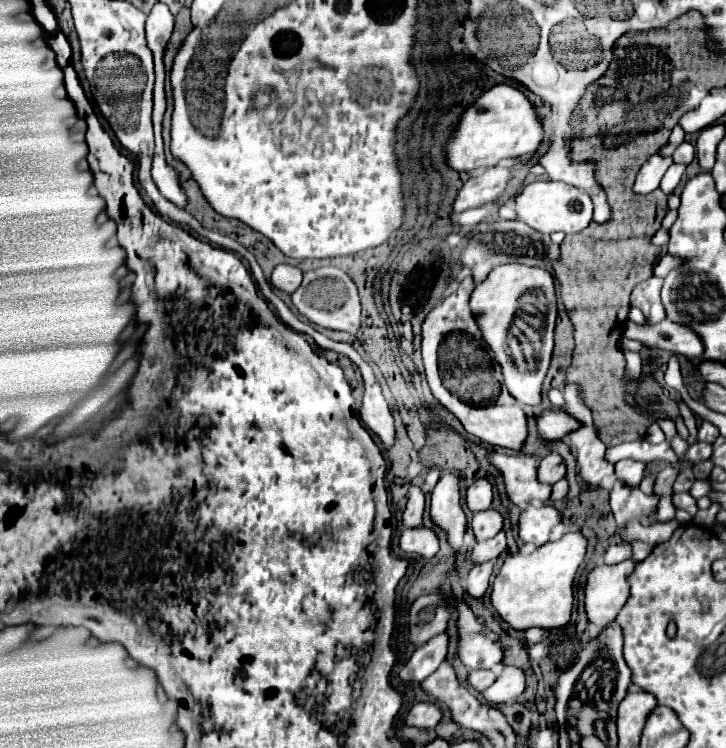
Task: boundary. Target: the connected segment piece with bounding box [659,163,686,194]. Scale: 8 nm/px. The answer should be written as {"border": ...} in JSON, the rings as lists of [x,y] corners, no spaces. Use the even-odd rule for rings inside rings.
{"border":[[[672,164],[666,173],[664,174],[664,177],[662,178],[660,182],[659,188],[665,193],[670,194],[674,191],[674,189],[678,186],[680,183],[680,180],[685,173],[686,166],[683,164]]]}

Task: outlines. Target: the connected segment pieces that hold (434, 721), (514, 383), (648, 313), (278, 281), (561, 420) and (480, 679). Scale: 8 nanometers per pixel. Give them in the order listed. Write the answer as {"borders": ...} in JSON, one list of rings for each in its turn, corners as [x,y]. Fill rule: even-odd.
{"borders":[[[[414,703],[412,709],[406,713],[404,723],[416,729],[432,729],[438,725],[442,717],[442,709],[432,703]]],[[[520,263],[500,265],[474,287],[470,309],[484,343],[502,367],[504,383],[510,395],[518,403],[538,405],[540,389],[554,349],[554,321],[558,315],[552,273],[542,267],[528,267]]],[[[650,277],[648,281],[642,281],[632,289],[630,303],[642,309],[646,325],[658,323],[666,317],[664,307],[660,303],[660,289],[662,289],[662,279],[658,277]]],[[[276,265],[270,281],[276,289],[284,293],[294,293],[302,281],[302,271],[294,265]]],[[[542,411],[536,417],[536,429],[542,439],[564,439],[564,435],[578,429],[578,425],[574,419],[566,417],[564,413]]],[[[472,669],[472,671],[468,671],[468,683],[476,691],[484,691],[488,685],[492,685],[494,679],[496,679],[494,671],[484,671],[484,669]]]]}

